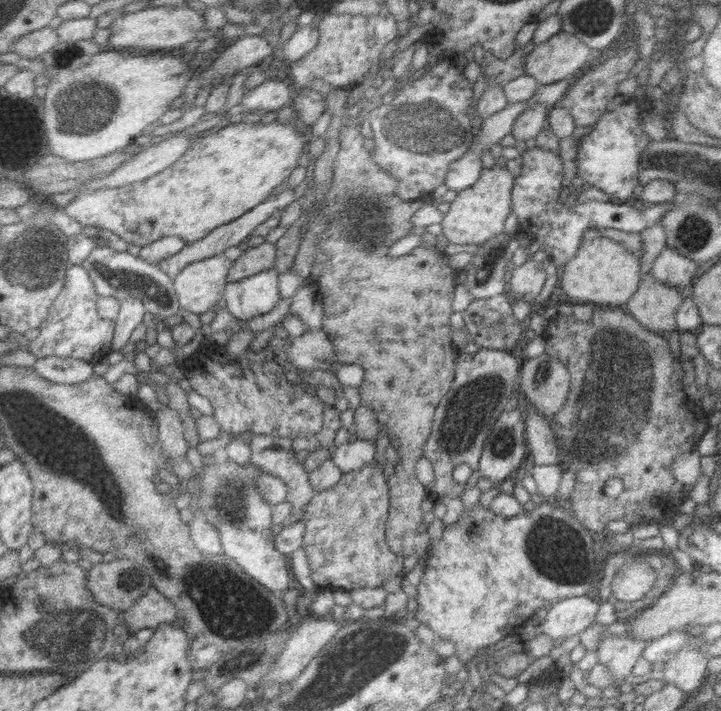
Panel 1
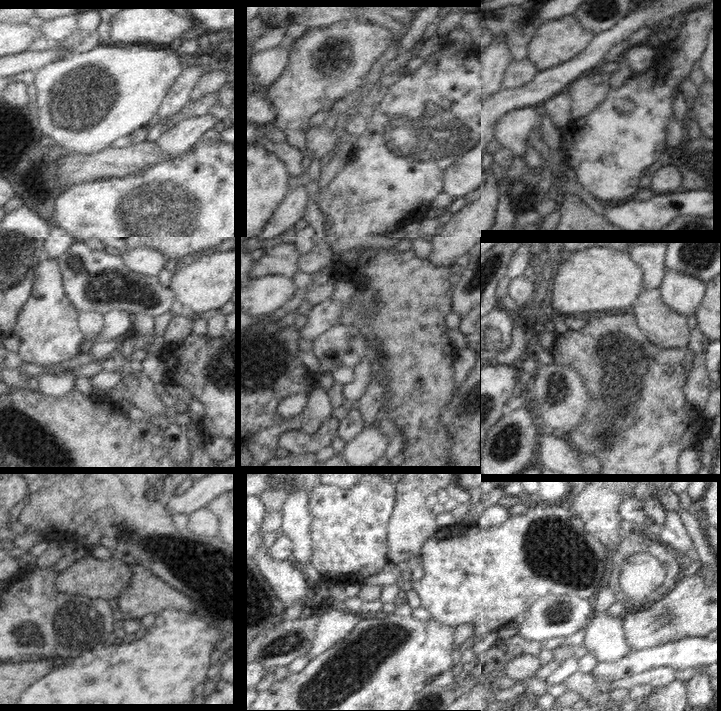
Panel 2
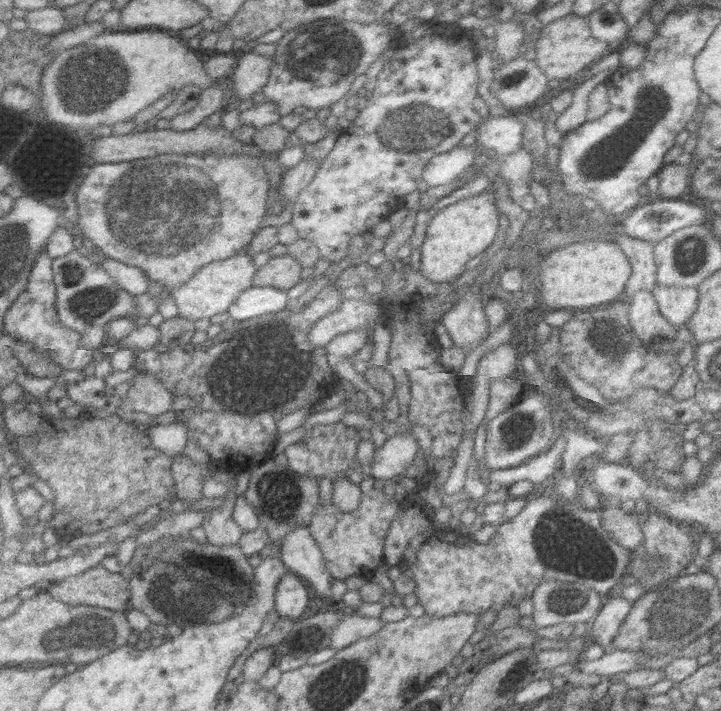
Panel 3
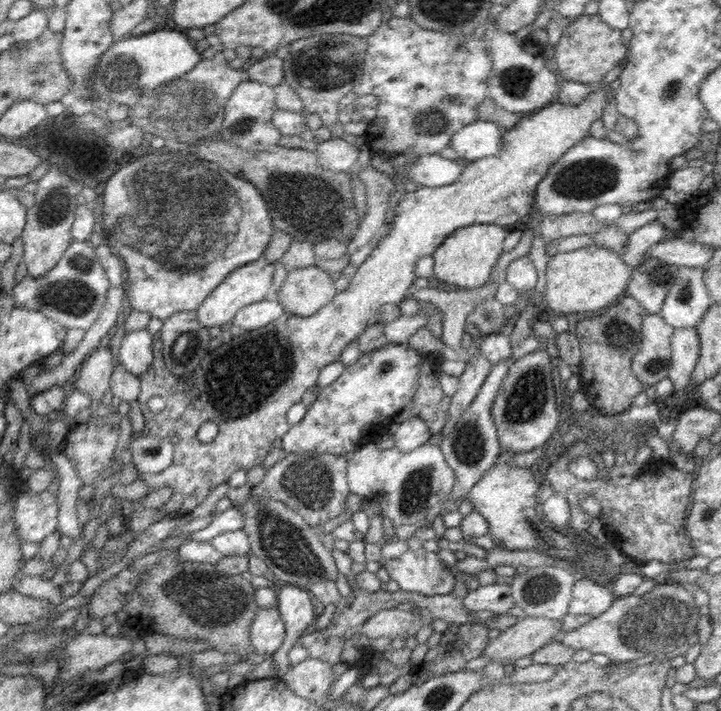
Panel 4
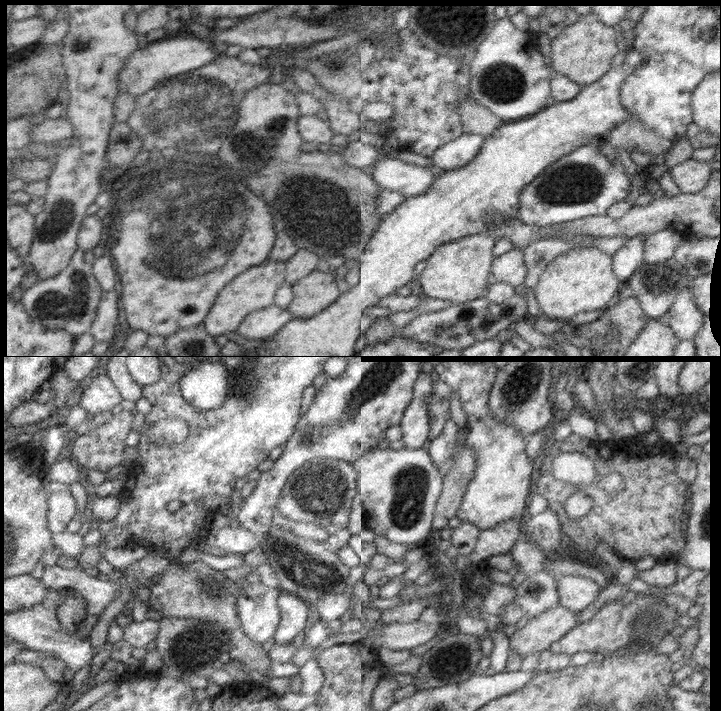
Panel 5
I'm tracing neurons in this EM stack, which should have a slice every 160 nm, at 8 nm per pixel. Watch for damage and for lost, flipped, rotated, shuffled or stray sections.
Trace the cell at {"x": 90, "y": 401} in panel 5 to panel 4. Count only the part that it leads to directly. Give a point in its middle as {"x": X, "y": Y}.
{"x": 95, "y": 378}

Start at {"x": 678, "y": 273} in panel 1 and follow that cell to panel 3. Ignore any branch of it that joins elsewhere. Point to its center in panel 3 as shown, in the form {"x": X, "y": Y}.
{"x": 676, "y": 305}

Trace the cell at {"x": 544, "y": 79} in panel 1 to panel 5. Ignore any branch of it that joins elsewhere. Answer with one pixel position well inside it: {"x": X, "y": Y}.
{"x": 583, "y": 52}

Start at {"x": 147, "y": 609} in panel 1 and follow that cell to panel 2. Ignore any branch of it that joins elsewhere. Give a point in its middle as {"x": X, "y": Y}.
{"x": 146, "y": 594}

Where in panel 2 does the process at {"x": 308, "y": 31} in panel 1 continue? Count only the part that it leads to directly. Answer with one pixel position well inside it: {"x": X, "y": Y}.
{"x": 266, "y": 66}

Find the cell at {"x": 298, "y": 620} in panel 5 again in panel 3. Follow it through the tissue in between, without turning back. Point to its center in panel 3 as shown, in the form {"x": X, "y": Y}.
{"x": 291, "y": 601}

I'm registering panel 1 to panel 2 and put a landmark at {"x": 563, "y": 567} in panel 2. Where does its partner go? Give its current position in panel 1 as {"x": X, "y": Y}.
{"x": 563, "y": 562}

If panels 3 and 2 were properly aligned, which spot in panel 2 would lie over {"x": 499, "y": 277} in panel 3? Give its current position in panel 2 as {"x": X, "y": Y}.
{"x": 505, "y": 284}

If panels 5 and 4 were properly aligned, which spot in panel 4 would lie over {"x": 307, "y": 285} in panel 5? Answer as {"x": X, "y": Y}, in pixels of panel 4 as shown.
{"x": 304, "y": 283}

